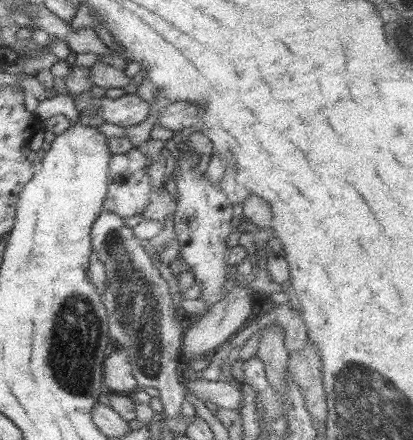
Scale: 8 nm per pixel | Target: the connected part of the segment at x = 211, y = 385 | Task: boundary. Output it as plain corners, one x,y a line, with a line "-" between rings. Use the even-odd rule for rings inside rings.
209,380
185,381
190,393
193,393
199,401
211,402
217,409
229,409
237,412
243,403
243,394
238,386
231,386
227,381
209,382

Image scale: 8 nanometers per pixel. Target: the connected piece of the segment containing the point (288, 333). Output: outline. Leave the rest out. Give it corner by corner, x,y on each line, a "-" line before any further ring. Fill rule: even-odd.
269,304
256,319
256,323
242,327
229,340
229,343
232,347
242,345
250,334
258,332
267,324
275,324
283,328
284,345
287,352
301,351
307,343
307,332
301,320
300,310
295,305
289,307
285,304

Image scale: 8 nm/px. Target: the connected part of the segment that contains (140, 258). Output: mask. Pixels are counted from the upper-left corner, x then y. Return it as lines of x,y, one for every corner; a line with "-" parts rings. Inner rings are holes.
101,210
99,212
99,216
95,218
95,222
93,222
90,232
90,247
94,252
97,252
97,256
99,261
103,263
103,267
105,267
105,290
103,290
101,294
103,308
105,309
105,316
107,316
107,328
108,328
108,337
111,342
113,342
119,350
125,351
125,355
127,355
127,360
130,364
131,375
135,378
136,385
138,388
143,388
145,386
151,386
159,393
159,400
163,405
163,415
161,417
167,419
181,419
183,416
180,414
180,405
184,402
183,391
184,388
179,384
181,382
180,371
182,367
182,361
180,361
180,350
181,350
181,341
182,331
181,331
181,319
182,315
180,311
177,311
171,305
171,296
169,295
169,288
167,287
167,282
161,278
159,275
159,271
157,271
157,265
151,261
151,256
146,253
140,245
140,239
135,238
132,234
132,229
125,227
123,225
122,218
113,214
111,212
107,212
105,210

